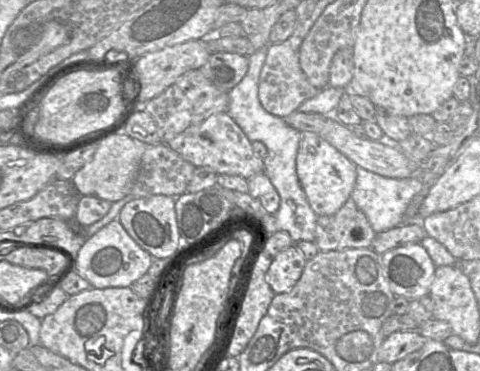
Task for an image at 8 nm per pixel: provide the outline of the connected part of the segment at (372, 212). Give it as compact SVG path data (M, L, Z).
M357 166L357 177L352 199L357 207L365 214L376 234L393 229L403 224L421 224L423 220L419 215L413 219L407 219L405 212L413 197L422 189L422 183L418 175L405 179L388 178L365 170Z

